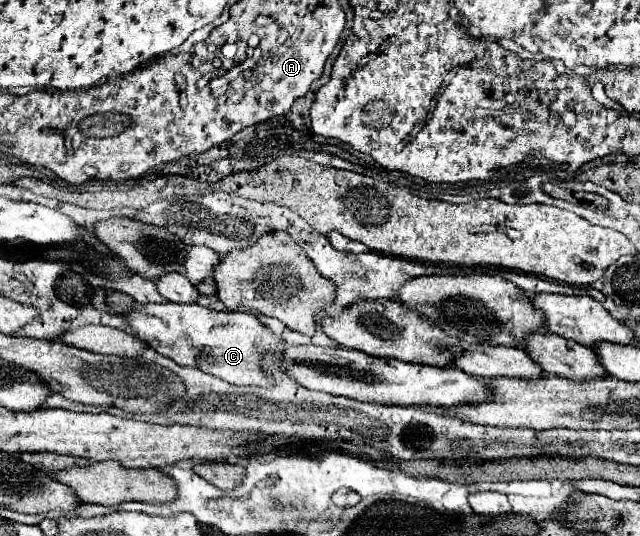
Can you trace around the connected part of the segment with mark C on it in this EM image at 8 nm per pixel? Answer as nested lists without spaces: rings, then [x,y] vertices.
[[[146,303],[146,305],[138,305],[136,309],[124,313],[124,321],[132,327],[132,331],[138,339],[148,343],[156,353],[170,357],[172,361],[176,361],[182,367],[198,367],[204,373],[216,375],[234,385],[260,385],[260,387],[272,385],[272,379],[260,367],[260,359],[266,351],[270,351],[278,343],[278,337],[268,327],[264,327],[252,313],[214,311],[214,309],[202,307],[198,303],[188,303],[188,305],[184,305],[184,303]]]

